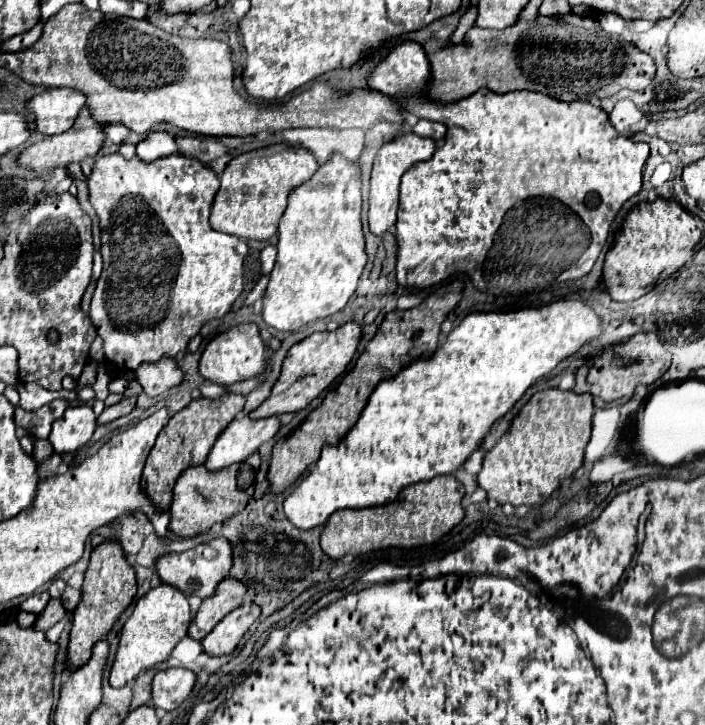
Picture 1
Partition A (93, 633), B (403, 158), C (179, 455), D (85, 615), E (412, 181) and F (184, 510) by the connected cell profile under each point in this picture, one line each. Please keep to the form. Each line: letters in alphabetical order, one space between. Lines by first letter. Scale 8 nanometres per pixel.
A D
B
C
E
F

